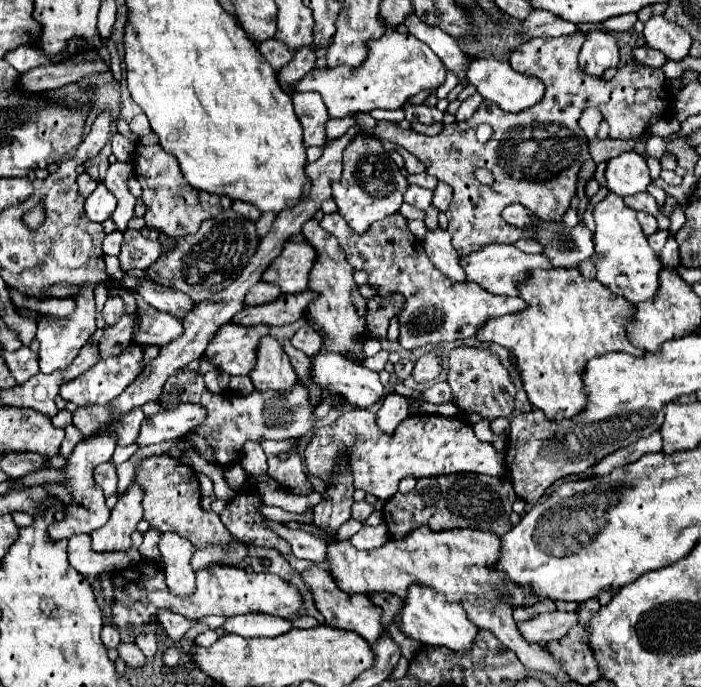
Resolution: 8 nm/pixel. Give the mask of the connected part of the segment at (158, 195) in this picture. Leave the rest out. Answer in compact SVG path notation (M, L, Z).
M148 133L138 141L134 157L134 175L144 189L142 201L146 205L146 215L144 215L146 225L170 237L196 233L202 221L215 218L222 210L232 207L233 201L229 197L220 197L203 191L200 193L190 186L180 173L176 157L172 157L160 147L156 133Z

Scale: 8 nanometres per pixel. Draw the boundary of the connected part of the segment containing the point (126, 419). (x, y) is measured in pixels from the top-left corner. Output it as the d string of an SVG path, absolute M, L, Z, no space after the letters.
M134 407L132 411L128 411L128 413L118 421L118 425L114 427L116 437L118 437L118 445L132 445L132 443L136 441L142 419L144 419L142 409L140 409L140 407Z

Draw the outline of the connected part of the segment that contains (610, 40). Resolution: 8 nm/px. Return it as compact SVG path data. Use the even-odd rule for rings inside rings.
M606 31L586 33L586 41L580 51L580 69L590 75L602 75L606 69L616 67L620 61L616 37Z

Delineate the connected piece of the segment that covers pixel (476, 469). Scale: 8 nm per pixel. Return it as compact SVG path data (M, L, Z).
M352 409L342 413L332 425L318 427L316 435L312 435L304 453L310 473L322 481L330 481L336 453L340 451L350 451L354 487L364 489L366 493L372 493L384 501L398 491L398 483L406 475L414 475L418 479L450 473L480 473L502 477L506 471L504 457L490 443L478 441L468 421L426 413L406 417L392 435L380 431L376 413L368 409Z

